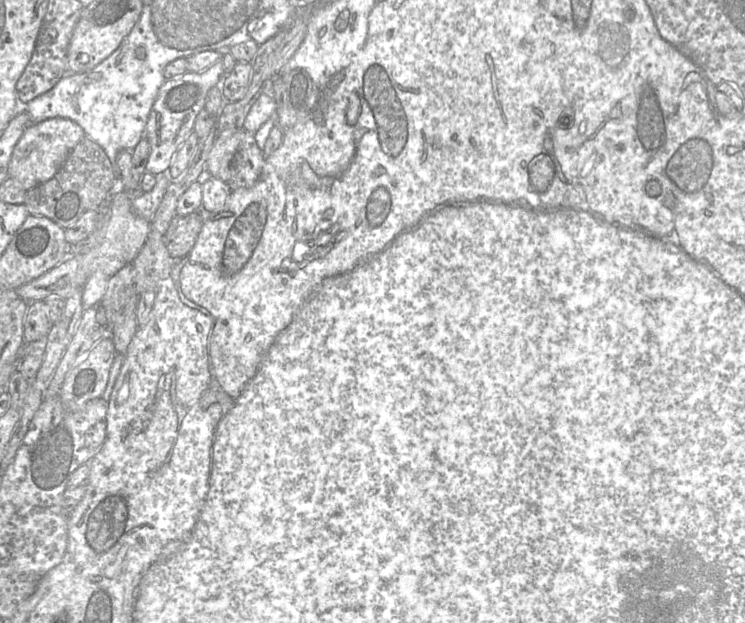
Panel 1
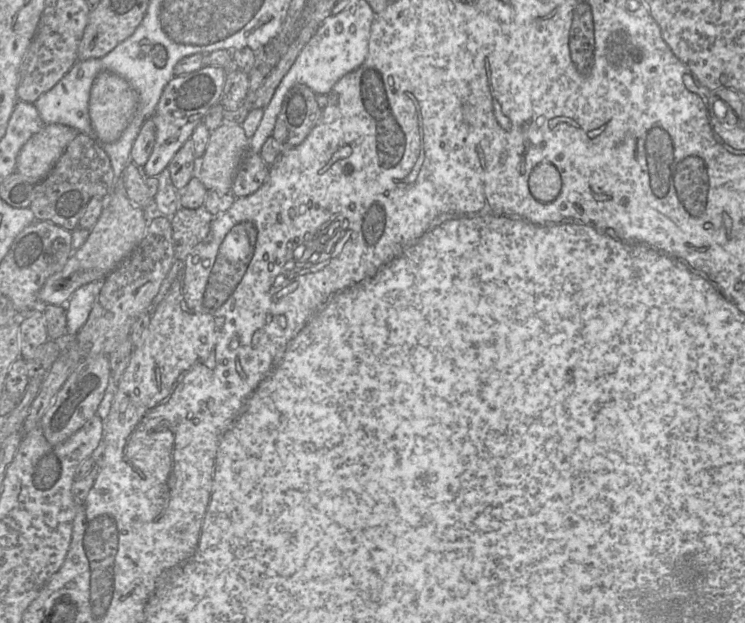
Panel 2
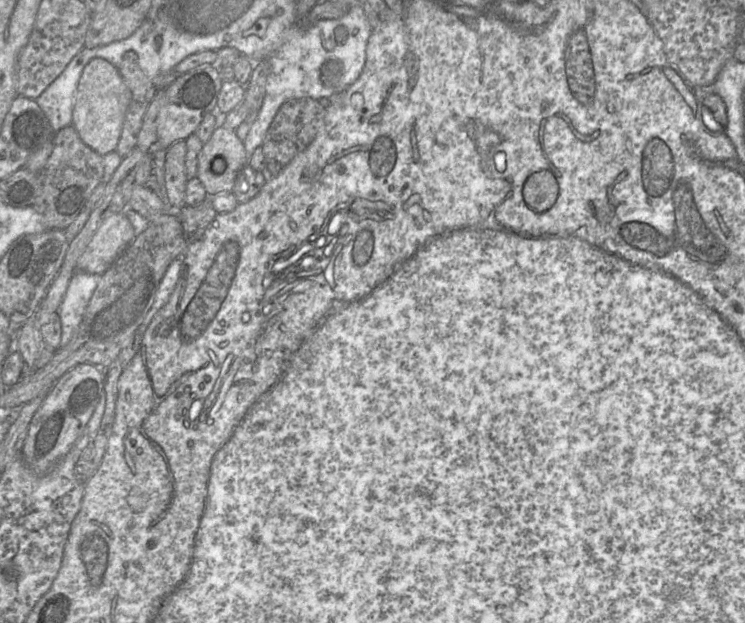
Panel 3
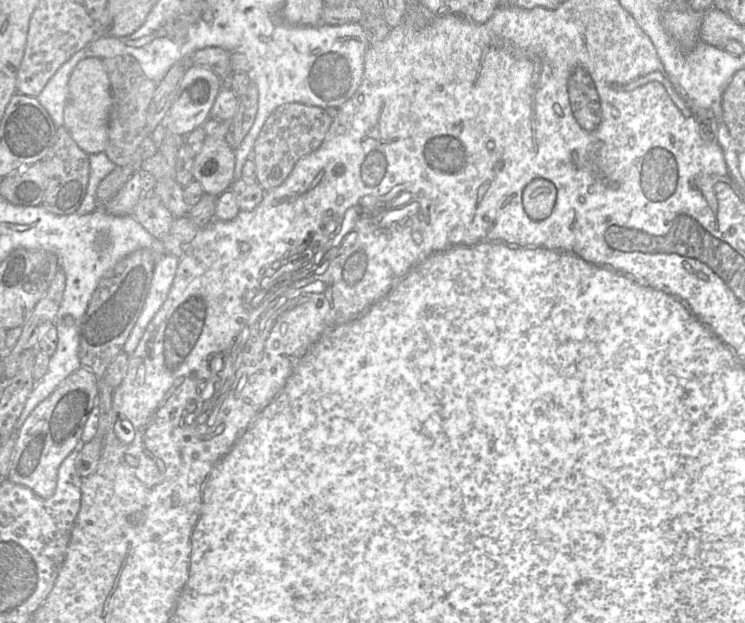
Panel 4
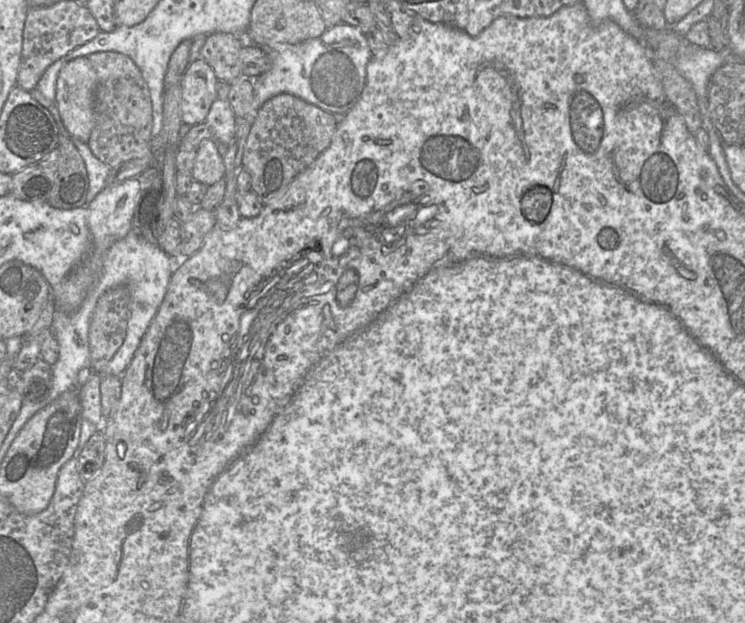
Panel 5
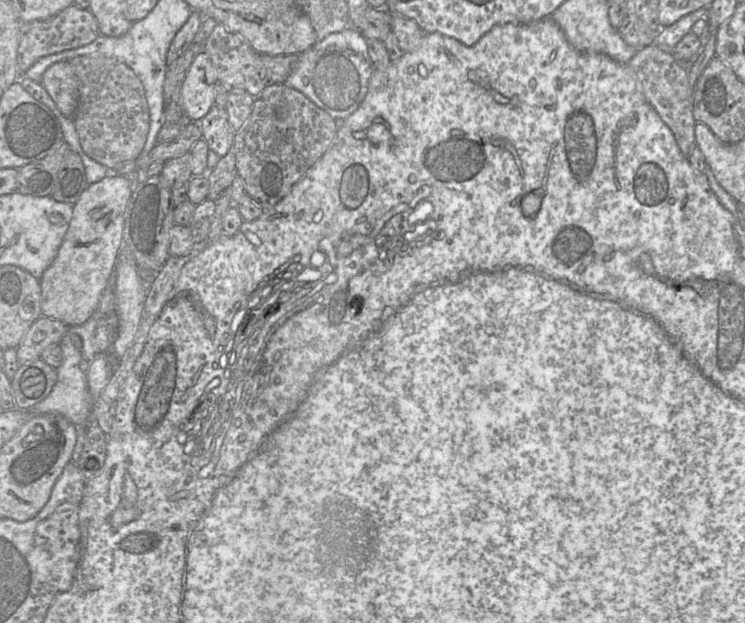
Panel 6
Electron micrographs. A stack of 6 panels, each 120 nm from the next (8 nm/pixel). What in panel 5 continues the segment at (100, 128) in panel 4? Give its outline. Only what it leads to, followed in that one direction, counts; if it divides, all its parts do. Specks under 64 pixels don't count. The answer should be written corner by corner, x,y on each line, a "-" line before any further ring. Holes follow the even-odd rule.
87,57
67,62
59,71
56,82
55,102
64,127
71,138
87,144
94,125
94,95
97,75

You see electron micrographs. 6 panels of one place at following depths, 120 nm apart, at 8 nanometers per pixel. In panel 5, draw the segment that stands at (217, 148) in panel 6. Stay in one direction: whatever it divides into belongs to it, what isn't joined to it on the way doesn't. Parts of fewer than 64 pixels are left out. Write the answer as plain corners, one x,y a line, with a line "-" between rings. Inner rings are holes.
216,99
205,122
210,126
213,139
229,145
236,138
236,116
228,100

